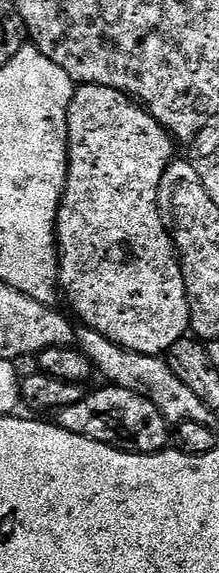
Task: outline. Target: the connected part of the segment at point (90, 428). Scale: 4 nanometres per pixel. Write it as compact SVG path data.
M103 385L103 390L87 393L76 404L57 411L56 422L73 434L83 434L97 442L129 450L132 454L158 454L172 442L172 426L166 417L144 396L119 386Z

